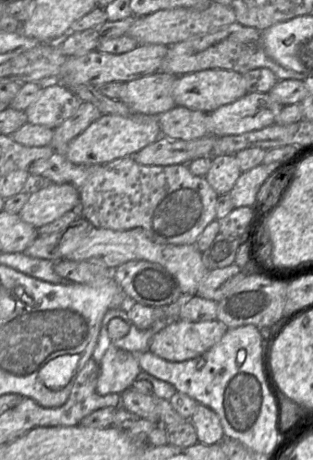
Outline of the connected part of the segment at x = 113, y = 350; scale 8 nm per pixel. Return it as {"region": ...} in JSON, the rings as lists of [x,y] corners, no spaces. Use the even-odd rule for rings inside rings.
{"region":[[[111,344],[99,363],[97,392],[100,395],[122,394],[131,388],[141,372],[137,355]]]}

